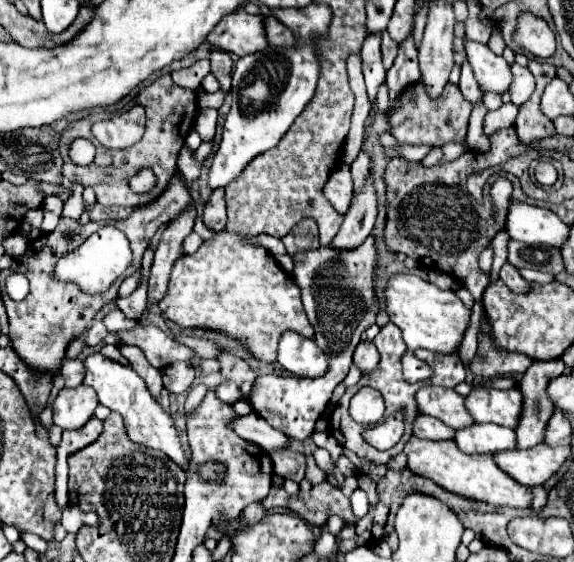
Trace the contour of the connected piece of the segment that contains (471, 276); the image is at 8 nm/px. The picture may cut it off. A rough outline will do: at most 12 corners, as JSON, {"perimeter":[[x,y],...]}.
{"perimeter":[[514,128],[434,168],[392,158],[388,248],[480,298],[490,218],[466,178],[526,152]]}

